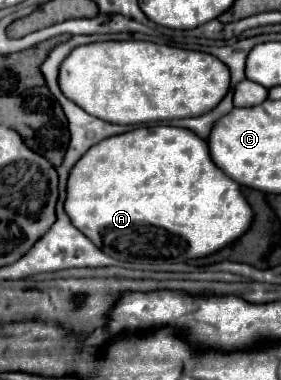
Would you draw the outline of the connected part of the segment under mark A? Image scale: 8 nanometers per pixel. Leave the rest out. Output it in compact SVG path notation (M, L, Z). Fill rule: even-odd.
M163 124L91 146L69 174L63 206L73 226L99 250L143 264L209 256L241 238L253 220L239 184L211 162L207 142L191 130Z

